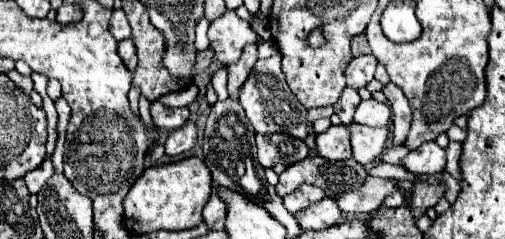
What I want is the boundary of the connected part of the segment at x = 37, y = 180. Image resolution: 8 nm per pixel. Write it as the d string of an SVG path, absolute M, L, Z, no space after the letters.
M47 156L47 158L43 160L43 164L41 164L35 172L27 172L27 176L25 176L23 180L25 180L29 192L31 192L31 194L37 194L51 176L53 176L53 164L51 164L51 158Z

